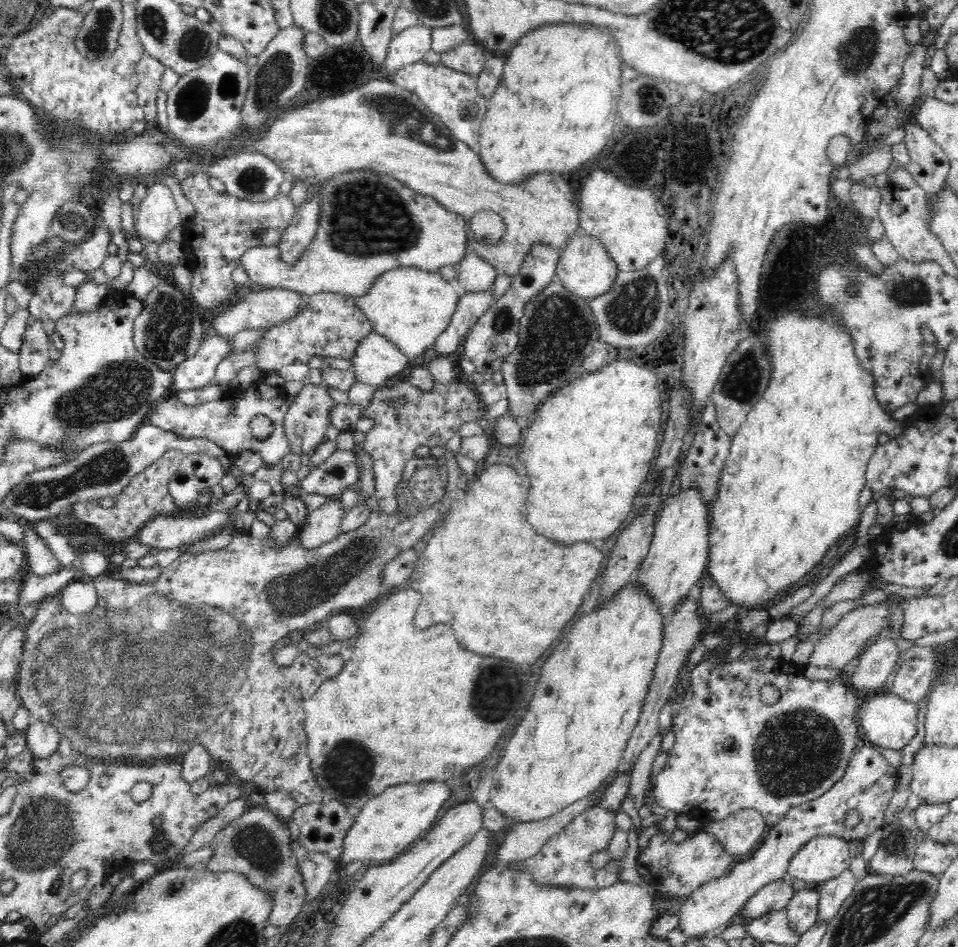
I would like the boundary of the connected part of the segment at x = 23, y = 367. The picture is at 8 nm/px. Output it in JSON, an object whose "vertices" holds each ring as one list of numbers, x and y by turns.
{"vertices":[[35,316,28,317,20,352,20,373,22,378,31,379,42,373,50,361,48,349,50,337,42,323]]}

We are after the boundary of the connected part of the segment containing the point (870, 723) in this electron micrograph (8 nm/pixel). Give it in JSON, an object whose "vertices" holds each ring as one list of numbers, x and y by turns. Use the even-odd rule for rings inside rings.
{"vertices":[[876,692,872,698,857,705,856,720,858,720,861,737,872,740,875,747,881,746,902,752,904,746,908,746,918,734,918,710,917,703,899,698,892,692]]}

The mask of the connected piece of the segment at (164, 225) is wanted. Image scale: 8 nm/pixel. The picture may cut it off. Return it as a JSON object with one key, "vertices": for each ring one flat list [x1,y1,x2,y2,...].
{"vertices":[[164,183,147,187,145,198,135,212,135,234,160,244,179,225,180,214,170,189]]}

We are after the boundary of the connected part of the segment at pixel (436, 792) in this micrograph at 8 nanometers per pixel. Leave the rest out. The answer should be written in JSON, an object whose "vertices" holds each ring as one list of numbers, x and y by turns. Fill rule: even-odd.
{"vertices":[[424,782,424,784,400,784,390,786,379,795,373,795,365,805,356,810,352,826,346,831,342,843,340,864,376,860,384,863,405,852,415,841,432,828,436,814,450,796,447,782]]}

